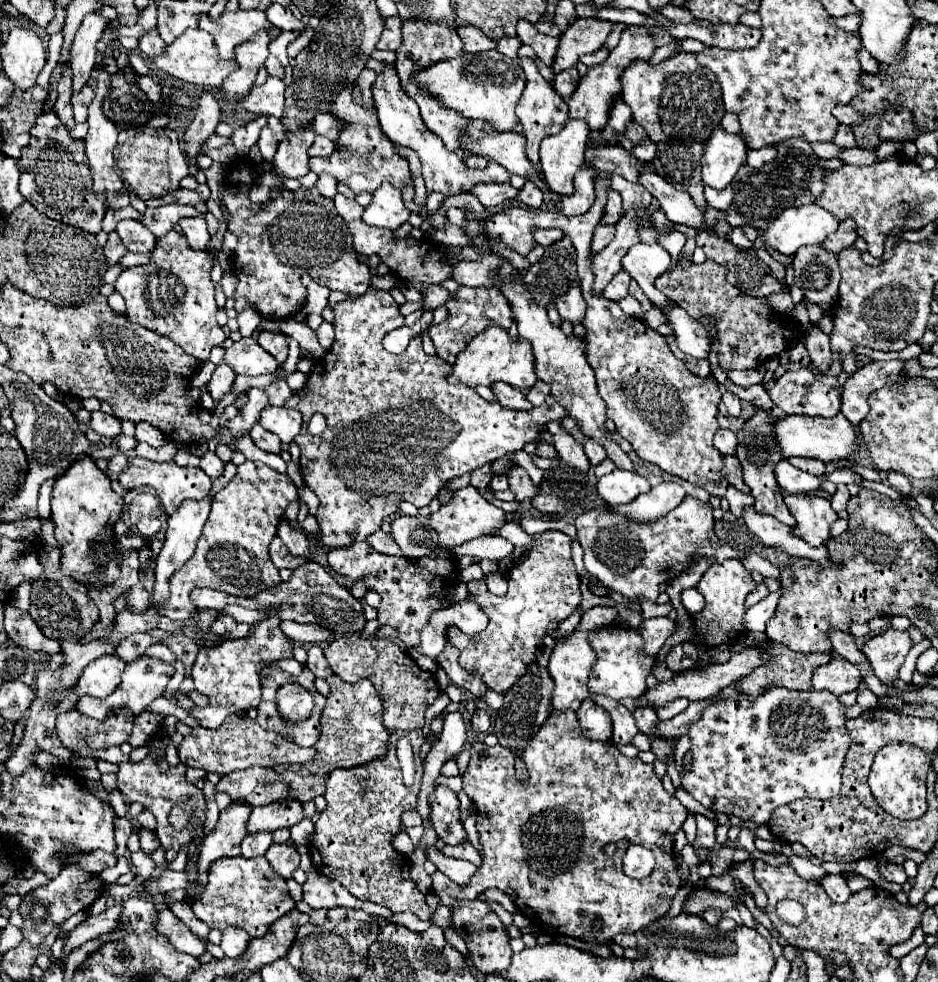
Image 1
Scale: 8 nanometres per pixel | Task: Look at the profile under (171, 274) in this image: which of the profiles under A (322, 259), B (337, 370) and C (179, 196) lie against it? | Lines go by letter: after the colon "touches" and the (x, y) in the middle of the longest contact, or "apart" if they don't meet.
A: apart
B: apart
C: apart

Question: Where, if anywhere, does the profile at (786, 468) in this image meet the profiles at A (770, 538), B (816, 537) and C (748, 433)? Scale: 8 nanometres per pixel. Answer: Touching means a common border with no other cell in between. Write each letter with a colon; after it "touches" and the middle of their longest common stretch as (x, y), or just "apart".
A: apart
B: touches (798, 492)
C: touches (775, 477)

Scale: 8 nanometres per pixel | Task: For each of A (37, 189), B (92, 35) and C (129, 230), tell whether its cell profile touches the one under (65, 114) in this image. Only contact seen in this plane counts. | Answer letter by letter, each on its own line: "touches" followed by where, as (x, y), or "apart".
A: touches (60, 121)
B: touches (70, 77)
C: apart

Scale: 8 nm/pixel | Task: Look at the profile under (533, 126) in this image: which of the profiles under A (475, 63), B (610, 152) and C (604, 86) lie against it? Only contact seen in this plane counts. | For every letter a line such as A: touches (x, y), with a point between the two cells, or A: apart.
A: touches (521, 92)
B: apart
C: touches (567, 109)

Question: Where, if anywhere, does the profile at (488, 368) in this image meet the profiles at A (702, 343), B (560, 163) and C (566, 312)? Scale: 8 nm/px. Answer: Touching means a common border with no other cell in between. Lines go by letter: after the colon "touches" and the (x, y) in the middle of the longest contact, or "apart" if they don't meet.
A: apart
B: apart
C: apart

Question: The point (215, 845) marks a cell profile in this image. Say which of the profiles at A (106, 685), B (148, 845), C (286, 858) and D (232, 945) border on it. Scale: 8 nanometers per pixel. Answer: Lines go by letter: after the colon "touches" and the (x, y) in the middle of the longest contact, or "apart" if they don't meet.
A: apart
B: apart
C: apart
D: apart

